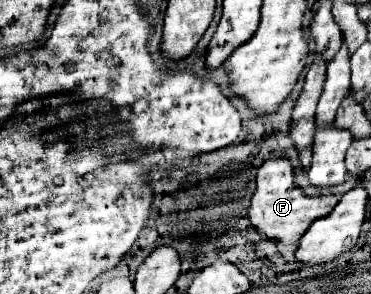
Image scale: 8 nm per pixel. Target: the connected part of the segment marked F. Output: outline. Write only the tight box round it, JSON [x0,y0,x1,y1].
[248,158,340,244]

